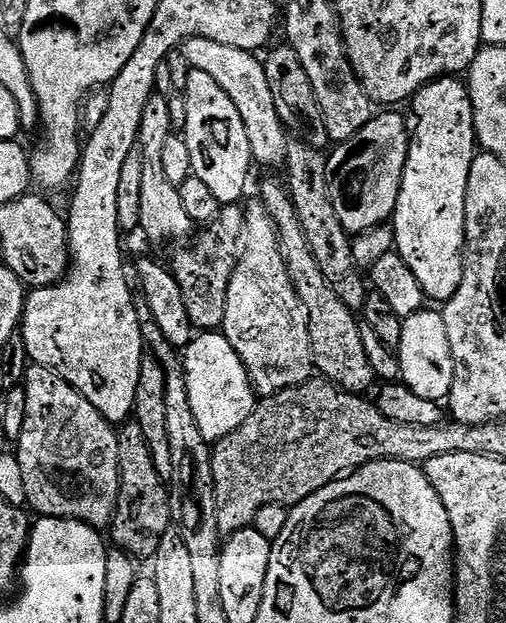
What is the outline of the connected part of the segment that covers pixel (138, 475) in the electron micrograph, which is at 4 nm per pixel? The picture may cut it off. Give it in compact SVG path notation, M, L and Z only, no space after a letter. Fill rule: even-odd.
M126 422L117 428L119 442L119 498L115 506L115 514L111 525L112 543L134 558L151 558L159 550L159 542L163 542L163 534L171 530L173 515L169 501L167 481L159 478L159 470L155 470L155 462L151 458L151 450L147 446L147 437L143 434L143 426L135 422Z

